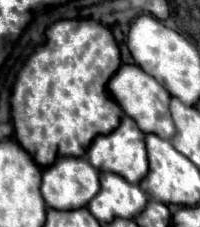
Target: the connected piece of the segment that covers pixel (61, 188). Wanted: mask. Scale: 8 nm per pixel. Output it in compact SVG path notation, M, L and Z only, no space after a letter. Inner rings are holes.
M60 156L60 160L42 170L40 190L50 208L82 208L100 190L98 170L82 156Z

